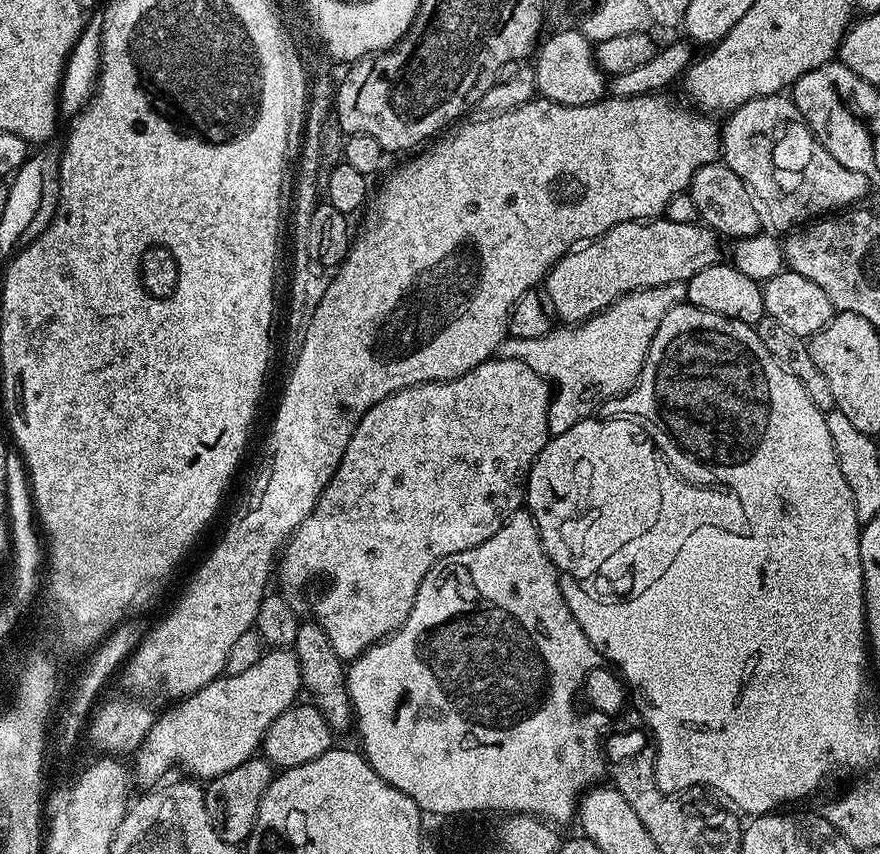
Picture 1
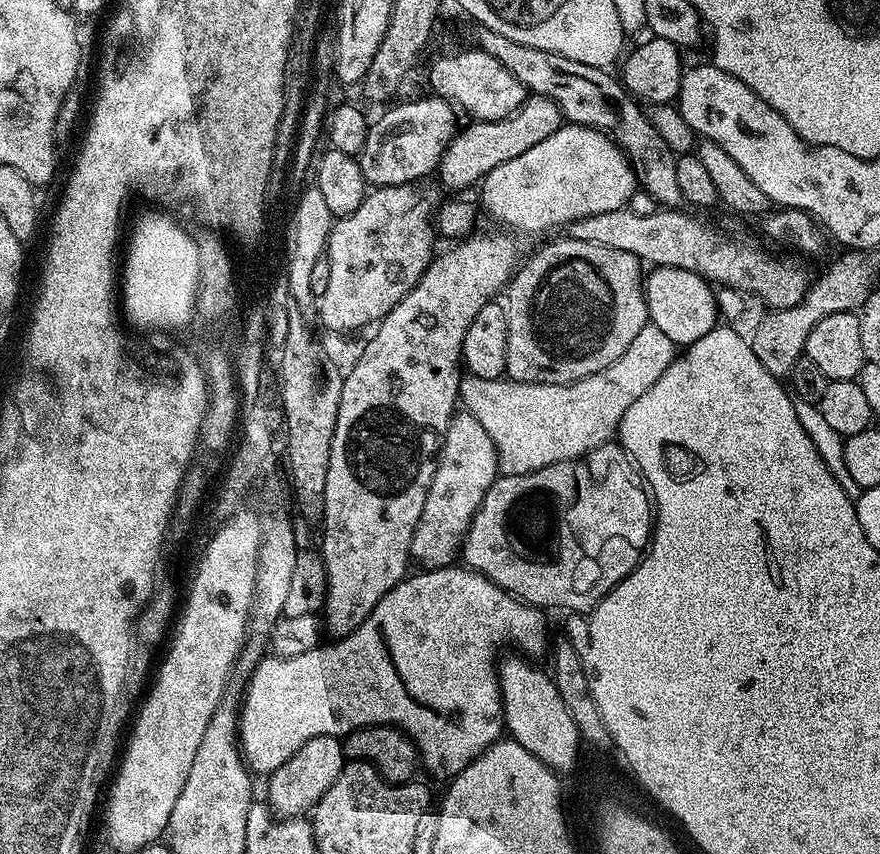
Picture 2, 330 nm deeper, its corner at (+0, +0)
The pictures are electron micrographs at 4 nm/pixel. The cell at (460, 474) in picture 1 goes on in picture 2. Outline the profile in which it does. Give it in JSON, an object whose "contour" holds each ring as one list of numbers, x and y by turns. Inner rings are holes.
{"contour":[[460,410,448,423,448,431,442,437,442,447,436,462,436,473,422,510,422,518,412,535,413,561,421,560,425,569,446,568,457,559,464,535,477,510,480,509,486,490,498,475,496,448,482,424,466,410]]}

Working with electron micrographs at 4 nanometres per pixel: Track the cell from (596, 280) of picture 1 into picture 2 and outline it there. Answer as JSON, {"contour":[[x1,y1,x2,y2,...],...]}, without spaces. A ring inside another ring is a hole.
{"contour":[[569,238,556,240,545,248,540,248,528,261,517,267,513,277,508,282,506,297,503,301,504,313,506,314,506,369,507,379,514,380,518,384,570,384,574,380,581,380,606,366,610,366,634,342,638,330,642,330,650,322,648,319,648,303,644,297,645,273,640,273,642,261,634,253,627,253,626,250,611,249,610,246,596,245,594,242,576,241]]}

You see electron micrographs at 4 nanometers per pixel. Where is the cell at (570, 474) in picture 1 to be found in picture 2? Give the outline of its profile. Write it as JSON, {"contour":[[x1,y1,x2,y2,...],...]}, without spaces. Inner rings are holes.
{"contour":[[614,442,602,444,578,460,563,460,537,472,521,476,497,475,464,535,463,563,534,608,569,608,572,612,587,613,599,604,607,588,624,576,634,562,641,560,649,547,654,517,648,513,648,504,644,504,645,495,636,488,638,481,629,453],[516,508,524,515,517,520],[516,524,522,531,532,532,528,548,536,552,533,556,512,556]]}

